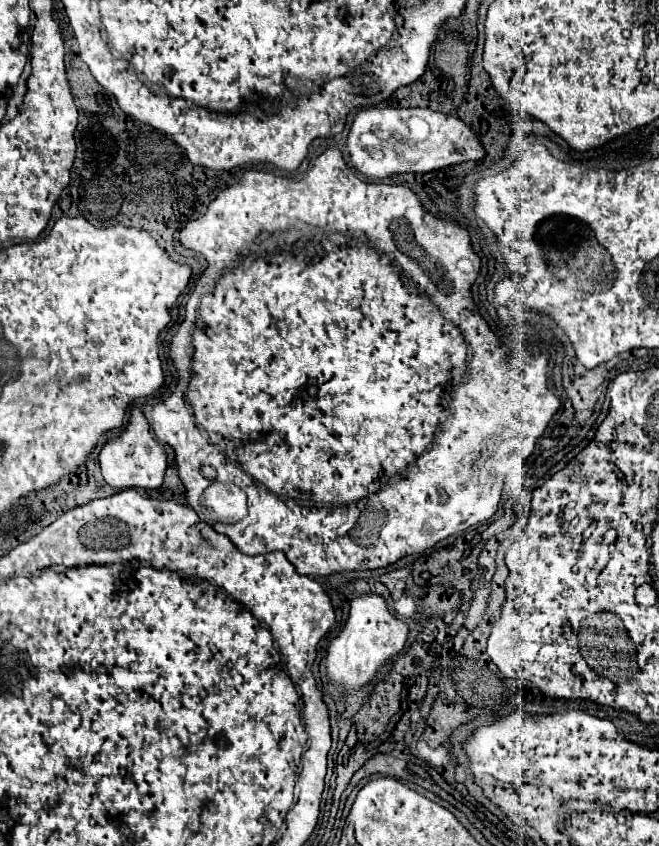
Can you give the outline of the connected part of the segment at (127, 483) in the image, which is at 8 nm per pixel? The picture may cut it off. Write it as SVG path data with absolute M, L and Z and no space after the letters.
M132 409L132 417L124 433L116 439L110 439L100 451L100 469L102 477L110 487L116 489L158 489L166 473L166 449L150 433L150 425L140 409Z

